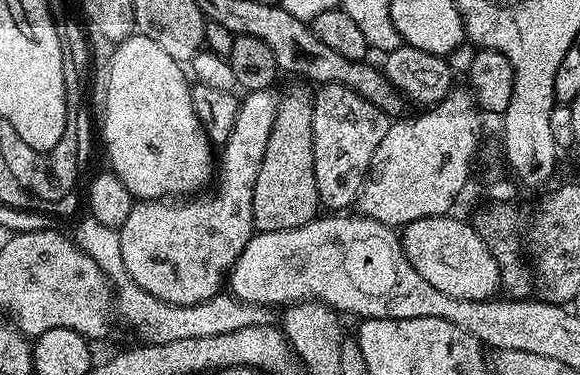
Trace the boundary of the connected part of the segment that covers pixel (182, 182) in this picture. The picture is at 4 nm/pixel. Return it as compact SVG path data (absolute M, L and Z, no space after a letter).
M132 34L127 40L118 41L110 67L109 96L106 99L103 125L103 144L107 147L110 171L139 200L162 200L195 194L212 183L217 172L217 156L201 122L193 110L191 84L184 65L169 58L153 38Z

